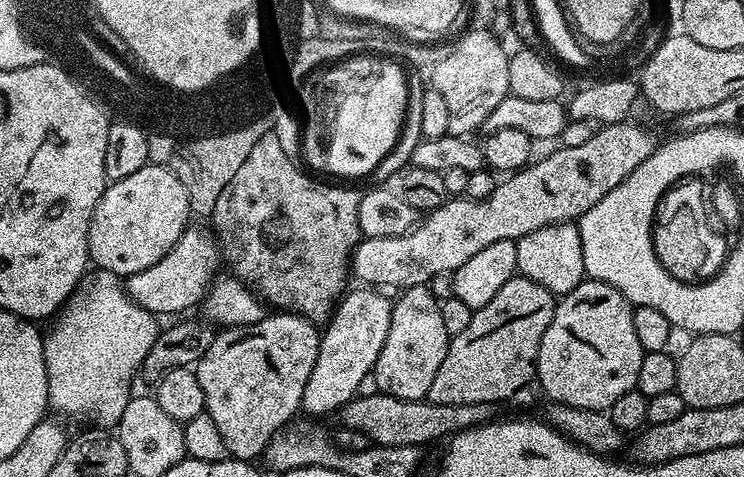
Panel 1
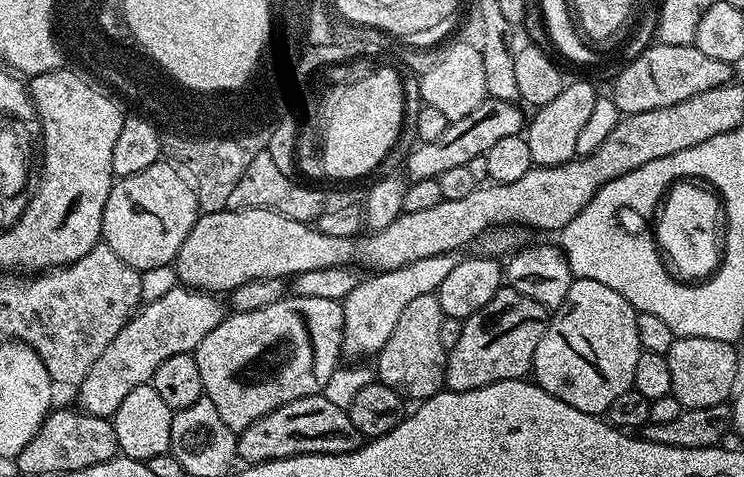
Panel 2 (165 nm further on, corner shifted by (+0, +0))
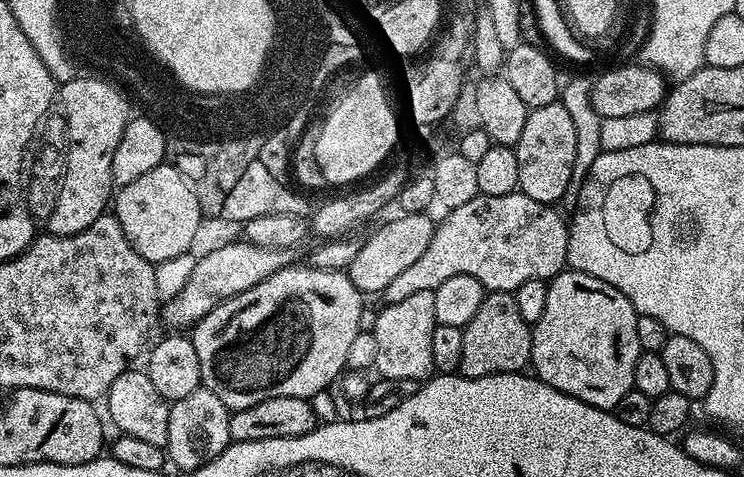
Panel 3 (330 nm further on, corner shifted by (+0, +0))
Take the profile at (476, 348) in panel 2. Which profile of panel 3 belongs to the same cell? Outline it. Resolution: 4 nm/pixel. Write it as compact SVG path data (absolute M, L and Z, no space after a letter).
M488 292L482 306L478 306L478 314L474 314L474 318L470 318L470 322L464 327L459 375L468 376L473 380L503 372L524 372L532 358L532 329L533 325L528 324L526 318L522 318L521 312L518 311L518 302L513 293Z

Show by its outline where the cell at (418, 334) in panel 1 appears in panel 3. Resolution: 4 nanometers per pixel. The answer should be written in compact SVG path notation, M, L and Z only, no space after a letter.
M418 290L402 302L385 303L372 324L372 340L376 343L376 368L385 380L424 382L433 375L432 335L437 323L434 318L434 291Z

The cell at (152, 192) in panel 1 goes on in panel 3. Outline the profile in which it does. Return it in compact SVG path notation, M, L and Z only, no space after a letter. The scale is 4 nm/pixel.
M172 163L154 166L154 170L142 174L142 178L123 185L115 193L114 208L115 204L116 221L122 226L130 246L154 266L166 262L166 258L178 258L178 254L193 247L191 244L202 223L198 198L194 198L190 186Z

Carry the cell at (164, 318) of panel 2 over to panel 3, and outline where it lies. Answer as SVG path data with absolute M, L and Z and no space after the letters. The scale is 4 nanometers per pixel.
M247 242L239 243L224 244L221 248L210 249L205 256L202 254L196 256L194 274L190 274L190 282L182 286L182 294L178 294L163 305L162 320L172 327L169 329L191 329L199 320L206 318L206 314L210 314L214 306L250 290L250 286L258 286L258 282L270 278L270 274L274 274L280 268L288 268L301 259L299 247L274 250Z

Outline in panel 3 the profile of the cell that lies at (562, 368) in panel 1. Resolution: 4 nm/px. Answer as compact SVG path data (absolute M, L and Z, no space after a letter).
M571 270L559 272L551 280L547 281L547 286L546 311L542 313L542 318L538 318L538 322L532 329L531 371L534 373L536 379L554 386L554 390L562 390L562 394L570 394L574 398L578 398L595 408L615 409L617 402L622 398L622 394L626 394L632 389L634 362L638 362L642 351L638 342L638 322L636 321L638 313L635 306L630 302L630 298L626 298L626 294L622 294L622 290L614 290L614 286L610 286L610 282L602 282L602 278L594 278L585 272L573 272Z

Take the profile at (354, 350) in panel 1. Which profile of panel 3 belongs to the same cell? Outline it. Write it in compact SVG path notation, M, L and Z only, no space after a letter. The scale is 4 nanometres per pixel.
M522 191L511 192L505 196L476 195L464 206L449 211L444 221L436 224L434 234L430 238L430 246L422 253L418 262L412 263L382 293L387 303L402 302L409 294L418 294L418 290L434 290L446 282L446 278L454 278L458 274L466 274L470 278L478 278L488 292L510 292L515 294L522 282L531 280L552 279L559 272L565 271L568 263L568 225L569 221L553 205L543 204L528 197Z

